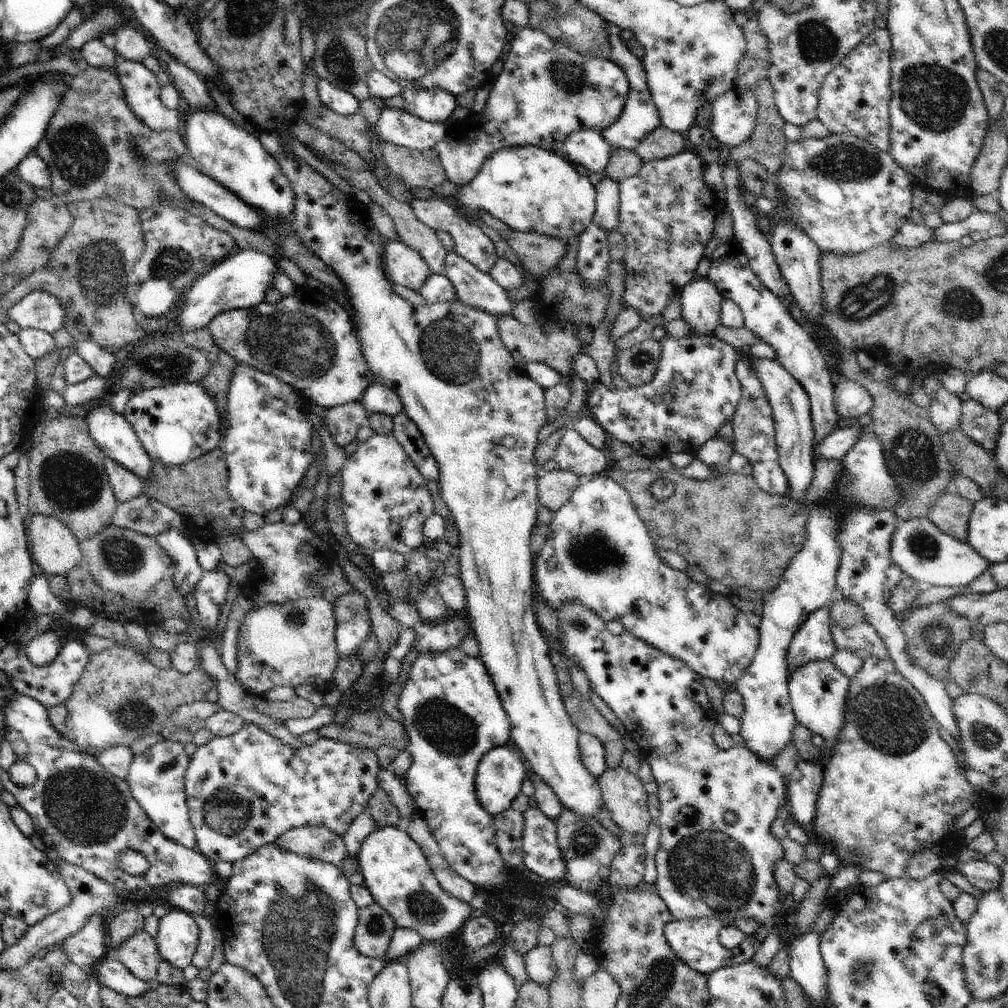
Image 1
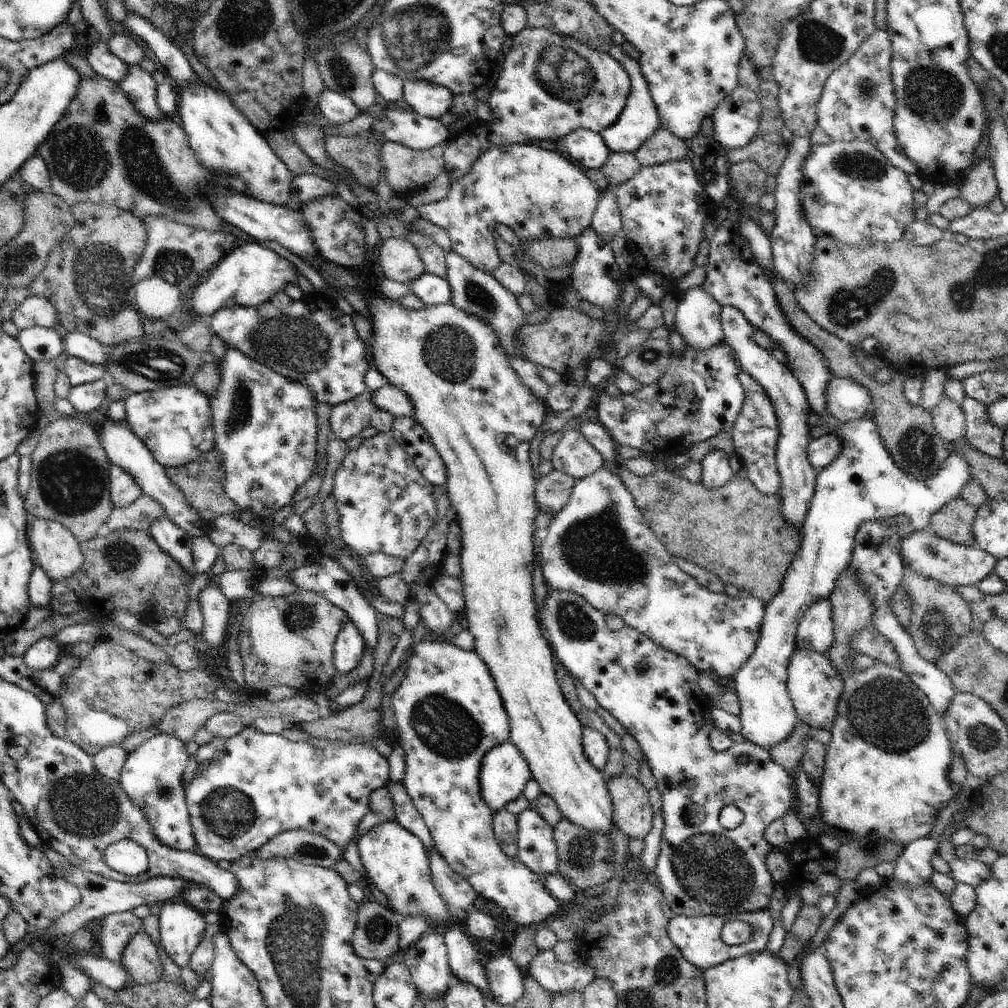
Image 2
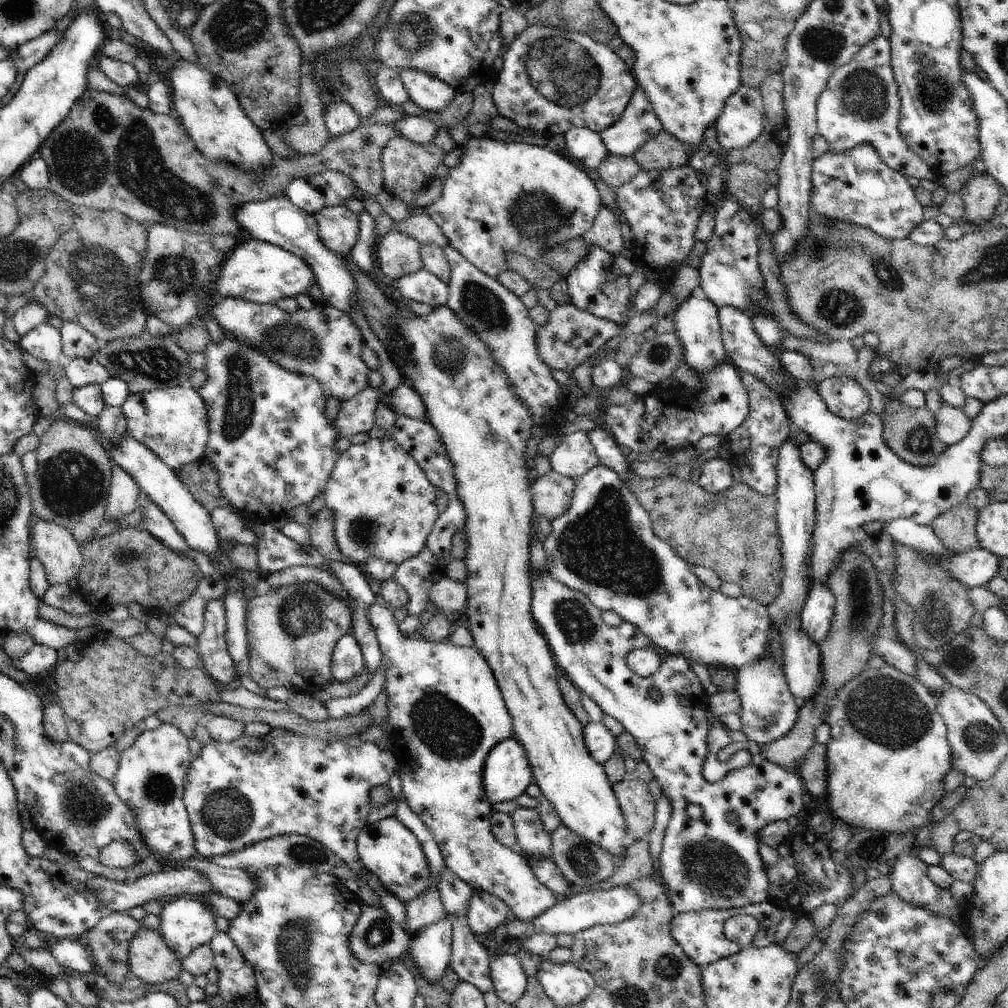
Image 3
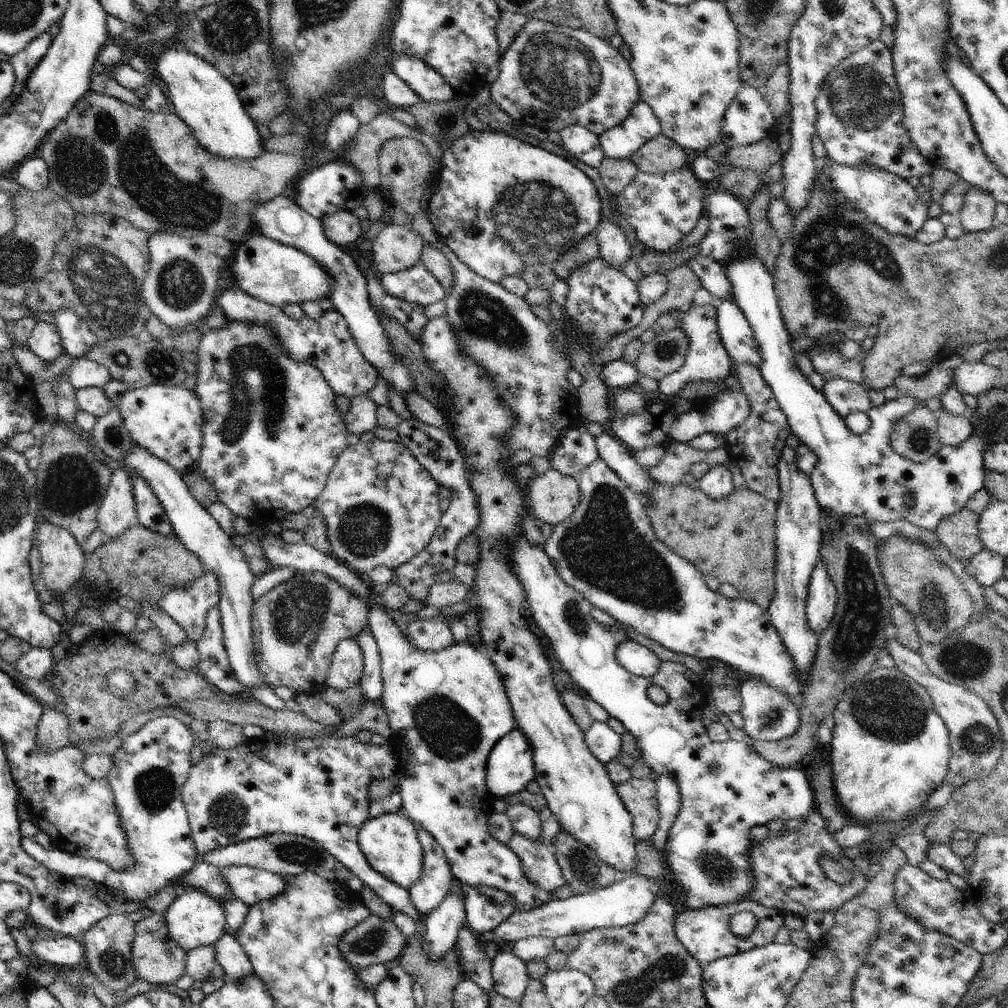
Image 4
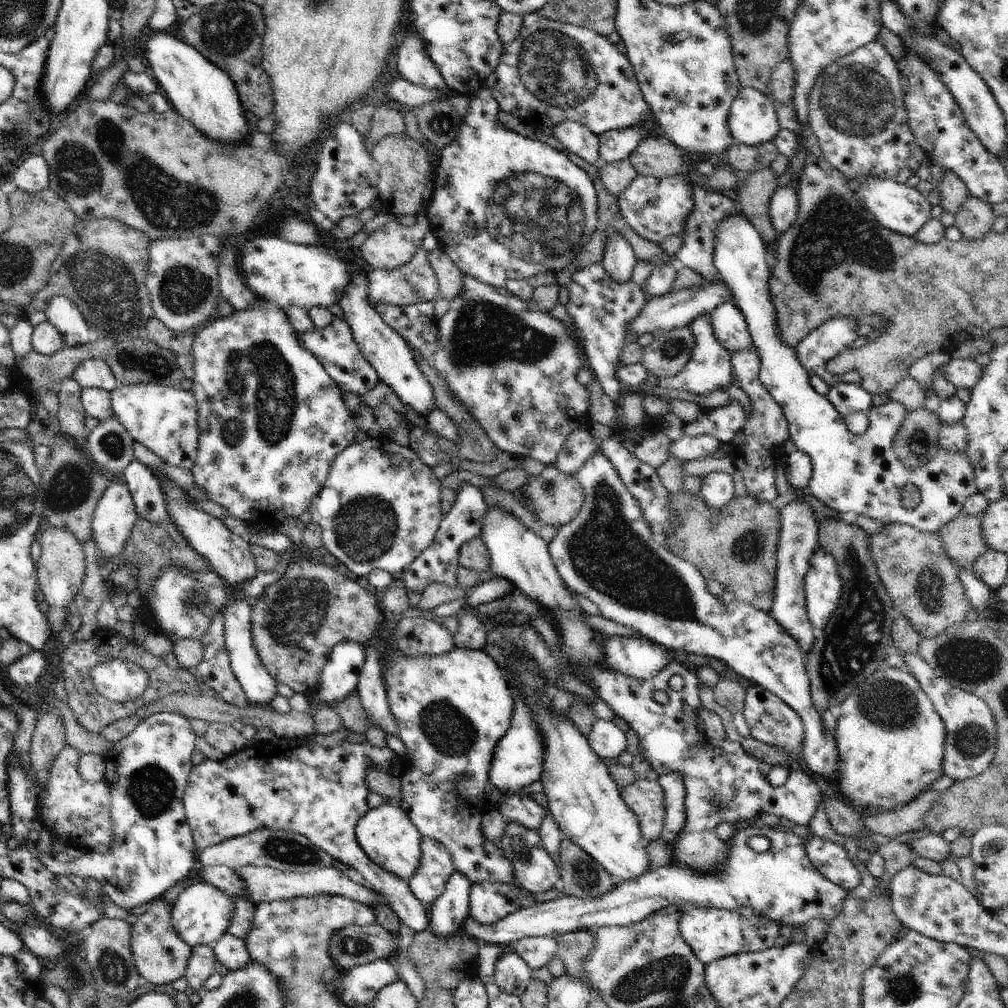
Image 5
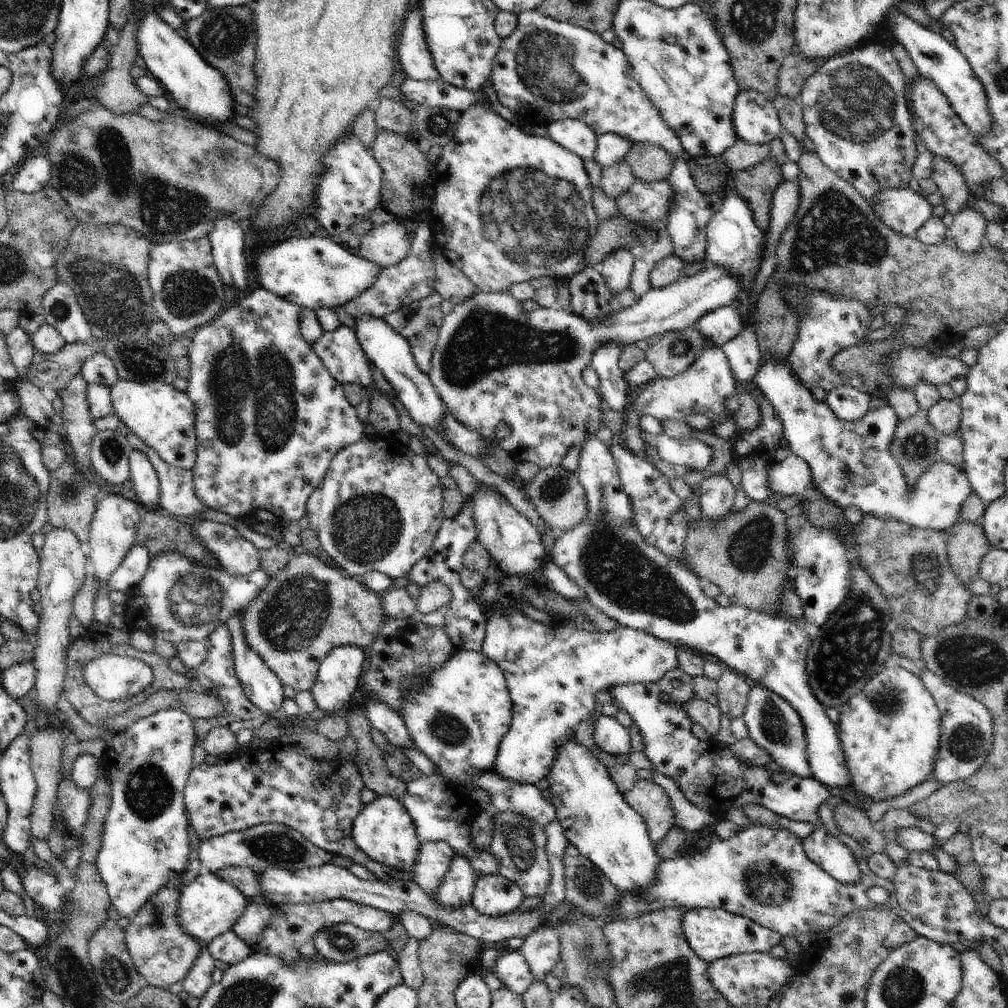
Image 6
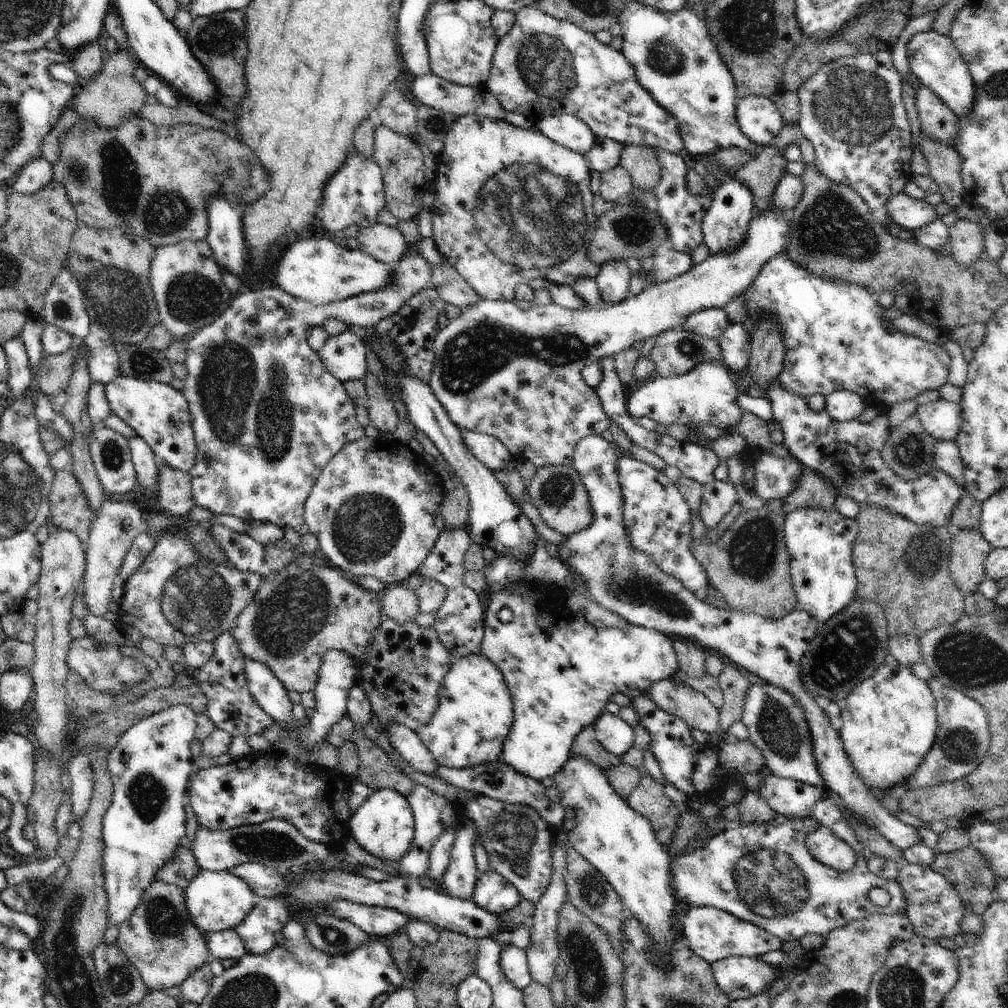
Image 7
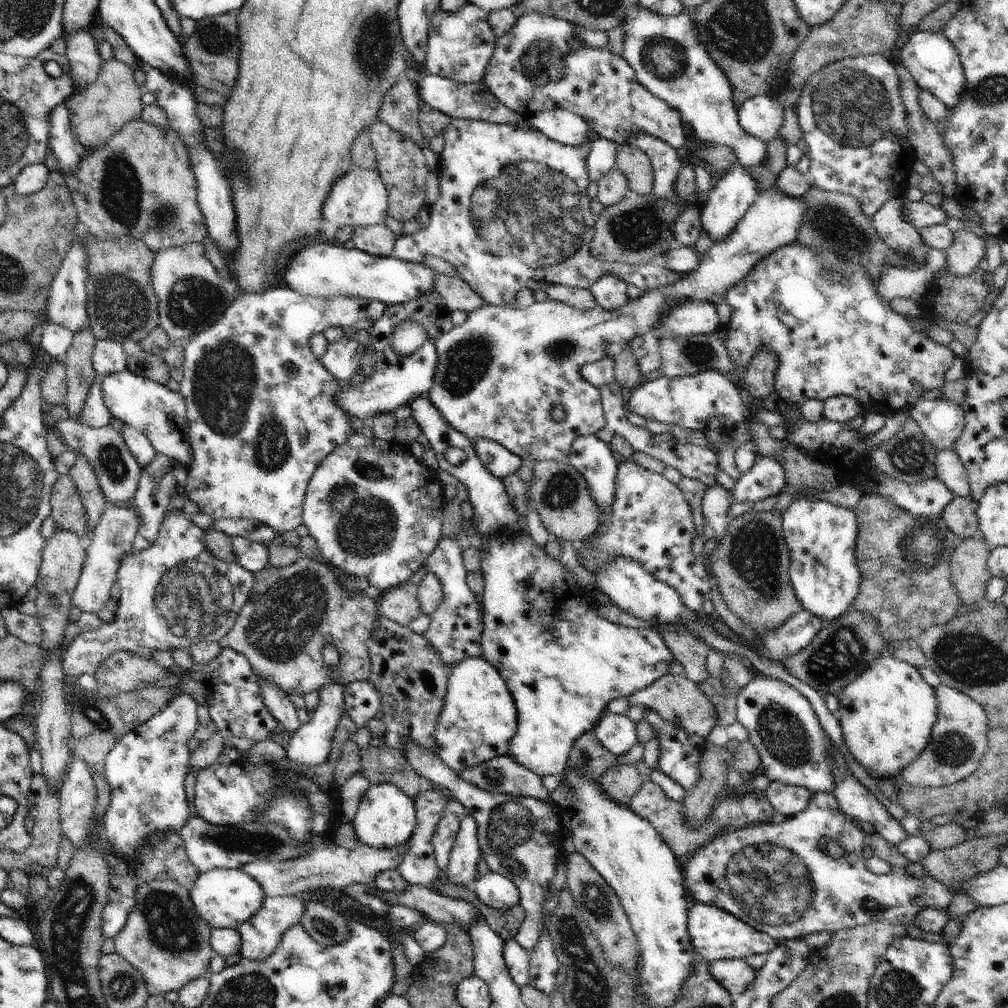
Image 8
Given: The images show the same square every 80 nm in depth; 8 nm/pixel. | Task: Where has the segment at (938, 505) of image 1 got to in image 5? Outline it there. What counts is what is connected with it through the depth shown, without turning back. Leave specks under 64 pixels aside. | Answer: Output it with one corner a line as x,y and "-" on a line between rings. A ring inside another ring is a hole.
958,515
938,532
951,563
972,572
973,564
988,549
983,539
981,517

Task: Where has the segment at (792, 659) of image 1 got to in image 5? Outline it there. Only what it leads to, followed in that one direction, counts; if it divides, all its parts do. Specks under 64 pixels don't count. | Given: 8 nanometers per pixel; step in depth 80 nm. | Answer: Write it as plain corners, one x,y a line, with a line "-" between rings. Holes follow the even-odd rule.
821,547
816,549
804,579
807,615
816,634
822,632
838,608
842,583
834,557

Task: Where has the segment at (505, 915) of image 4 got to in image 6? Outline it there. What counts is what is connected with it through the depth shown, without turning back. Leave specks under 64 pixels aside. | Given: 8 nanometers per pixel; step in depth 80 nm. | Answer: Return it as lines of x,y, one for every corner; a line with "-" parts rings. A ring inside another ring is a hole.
500,874
485,877
480,876
472,893
471,905
480,914
496,918
518,910
525,897
524,891
521,888
518,888
511,880

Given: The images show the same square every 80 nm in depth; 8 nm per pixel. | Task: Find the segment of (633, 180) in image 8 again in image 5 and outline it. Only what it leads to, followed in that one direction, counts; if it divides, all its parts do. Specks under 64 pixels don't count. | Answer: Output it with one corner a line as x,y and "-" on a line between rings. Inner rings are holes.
650,136
627,158
638,175
663,179
685,170
682,160
685,152
664,136

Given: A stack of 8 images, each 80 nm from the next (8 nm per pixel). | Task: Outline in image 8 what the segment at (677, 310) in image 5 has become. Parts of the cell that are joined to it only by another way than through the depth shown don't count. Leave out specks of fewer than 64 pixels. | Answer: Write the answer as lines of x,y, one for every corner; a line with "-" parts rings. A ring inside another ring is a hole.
775,184
768,190
760,191
734,232
723,241
714,243
694,272
682,275
679,281
672,284
643,292
614,310
603,309
598,304
590,310
578,310
548,298
542,302
535,300
523,309
512,308
508,303
496,306
484,303
469,312
461,325
453,325
436,339
438,364
428,398
454,430
471,441
489,438
499,442
512,454
518,455
527,467
549,460
566,462
571,453
571,444
578,437
595,435
607,426
599,388
584,380
581,368
620,354
633,338
657,329
662,324
663,315
680,303
704,301
715,306
724,303
726,291
742,282
755,264
780,247
794,242
805,213
803,198
784,196
-
557,404
565,412
565,418
560,422
552,419
552,407

